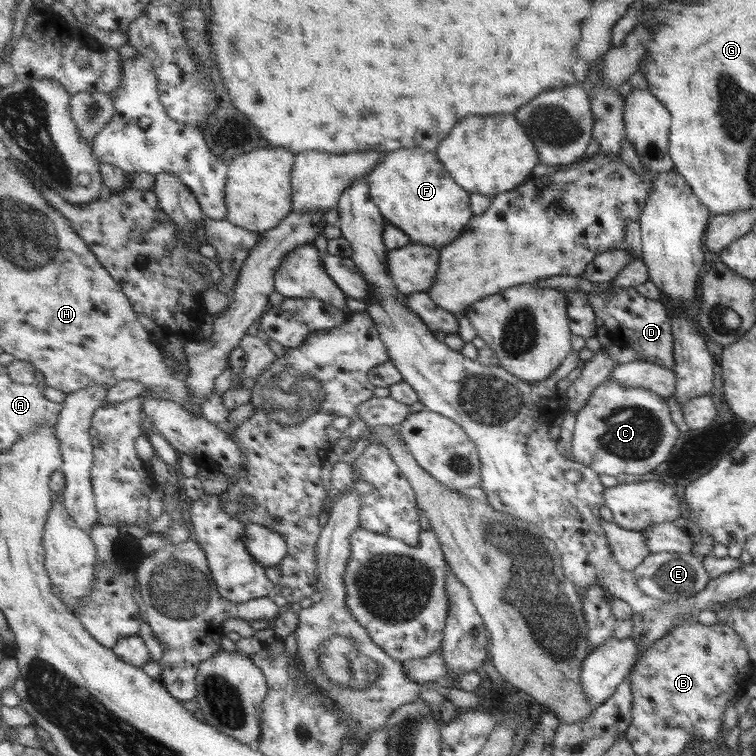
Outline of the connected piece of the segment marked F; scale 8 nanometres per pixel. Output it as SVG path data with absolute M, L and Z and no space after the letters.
M421 147L388 151L371 169L367 181L371 198L388 223L398 226L413 243L442 249L457 239L475 216L470 192L449 174L436 152Z

